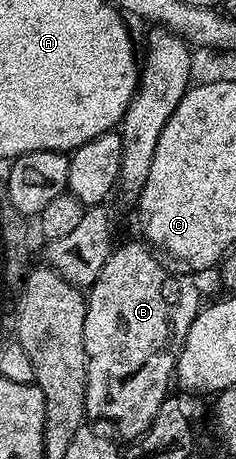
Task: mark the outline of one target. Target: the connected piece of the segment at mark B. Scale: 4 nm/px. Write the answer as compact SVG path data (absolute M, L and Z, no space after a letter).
M143 241L140 242L128 242L125 246L117 245L113 249L112 254L106 260L106 264L102 264L102 272L98 272L98 280L94 280L94 284L87 291L86 305L84 307L84 347L86 348L86 356L88 357L84 409L89 419L105 418L106 421L113 422L116 425L117 432L122 437L128 438L127 440L141 438L150 428L150 424L154 424L154 416L158 416L158 408L162 408L164 399L169 397L170 390L168 390L168 385L173 385L174 382L176 355L182 352L184 341L190 332L190 324L194 324L194 316L202 309L200 290L196 287L195 280L192 279L195 277L188 272L175 274L174 271L167 270L156 259L158 257L157 251L151 245L145 244Z

